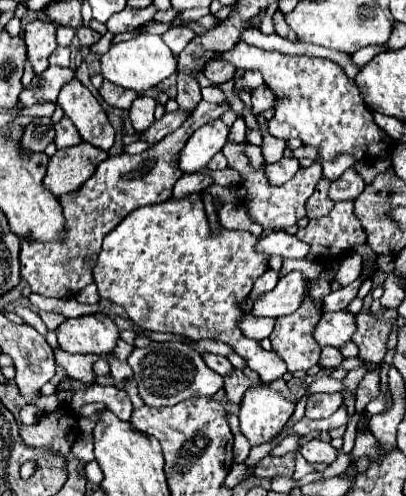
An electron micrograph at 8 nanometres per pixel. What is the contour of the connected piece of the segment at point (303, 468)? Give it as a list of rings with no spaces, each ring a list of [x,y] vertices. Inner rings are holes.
[[[297,449],[296,466],[293,474],[293,479],[299,480],[308,473],[324,471],[327,467],[328,466],[326,466],[326,464],[310,464],[303,458],[303,456],[300,454],[300,451]]]

